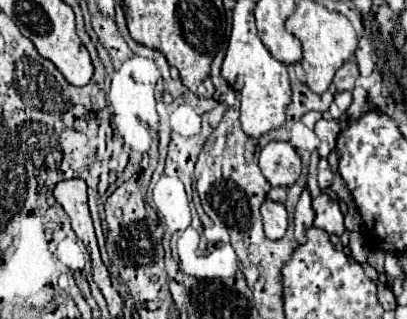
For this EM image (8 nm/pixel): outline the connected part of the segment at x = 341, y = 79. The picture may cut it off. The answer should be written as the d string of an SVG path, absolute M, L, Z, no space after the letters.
M347 60L337 72L335 72L335 78L333 78L333 84L335 84L335 90L337 92L343 92L343 90L353 90L353 84L359 76L359 68L355 64L355 60Z

